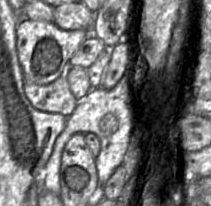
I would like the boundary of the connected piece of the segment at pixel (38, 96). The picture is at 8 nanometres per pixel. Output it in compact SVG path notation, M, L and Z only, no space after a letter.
M68 61L61 75L56 80L47 85L38 85L32 83L30 80L24 80L25 95L34 108L43 112L60 113L65 117L69 117L72 114L78 100L72 94L67 81L67 71L70 69L70 67L72 66Z

